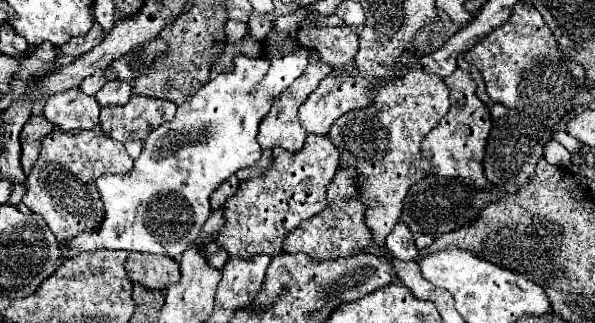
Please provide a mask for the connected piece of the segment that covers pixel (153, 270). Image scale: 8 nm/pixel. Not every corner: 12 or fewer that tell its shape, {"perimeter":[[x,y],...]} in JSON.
{"perimeter":[[129,254],[131,282],[159,292],[177,284],[175,260],[155,254]]}

